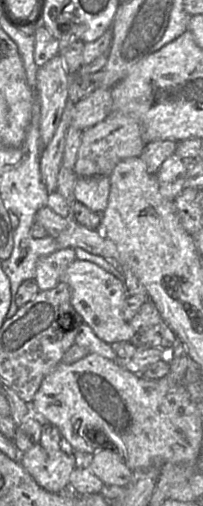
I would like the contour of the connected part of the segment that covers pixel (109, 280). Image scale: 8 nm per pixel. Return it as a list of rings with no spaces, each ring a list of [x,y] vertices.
[[[74,260],[62,273],[60,282],[69,286],[71,305],[100,340],[112,344],[134,337],[136,331],[123,318],[122,306],[127,292],[122,280],[92,262]]]

